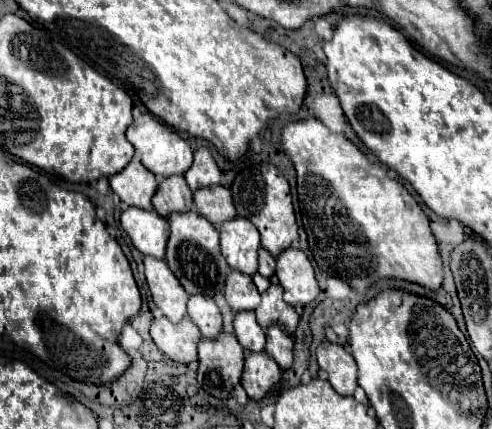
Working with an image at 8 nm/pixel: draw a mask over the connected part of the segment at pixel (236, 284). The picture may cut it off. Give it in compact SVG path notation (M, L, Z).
M232 269L230 275L226 277L224 295L226 295L226 301L234 313L254 311L260 303L260 293L258 293L256 285L252 283L252 277L244 275L236 269Z

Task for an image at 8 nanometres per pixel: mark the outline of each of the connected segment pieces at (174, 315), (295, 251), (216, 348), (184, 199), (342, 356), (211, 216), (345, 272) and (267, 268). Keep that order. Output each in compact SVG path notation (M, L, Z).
M144 255L144 267L154 303L162 309L168 319L178 323L182 317L186 317L188 293L184 291L184 287L180 287L180 281L172 275L172 271L168 271L164 259Z
M288 247L276 257L276 277L284 287L284 301L290 305L308 305L318 297L312 263L298 247Z
M220 333L216 339L200 339L198 343L198 383L214 397L226 399L240 381L244 369L244 349L236 335Z
M182 175L166 177L158 183L156 195L152 197L152 207L168 217L172 211L188 211L192 209L192 191Z
M328 339L320 341L316 349L316 359L320 365L320 371L330 381L330 385L340 395L352 395L356 389L356 375L358 367L352 359L352 355L338 343L332 343Z
M222 185L202 187L200 191L194 191L194 205L196 205L196 211L202 217L206 217L212 225L220 225L236 217L232 195Z
M314 117L284 123L280 143L296 169L302 225L308 235L312 257L324 273L344 279L358 293L364 293L376 279L382 277L414 281L428 289L438 289L442 285L442 259L438 253L438 243L428 225L430 221L406 187L388 175L386 167L370 163L370 159L350 139L346 139L342 133L330 131Z
M264 249L258 251L258 273L262 277L270 277L274 273L274 257Z

